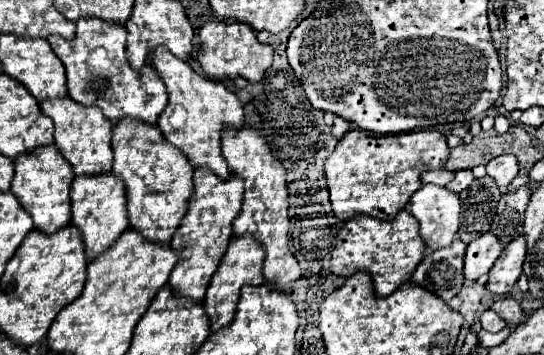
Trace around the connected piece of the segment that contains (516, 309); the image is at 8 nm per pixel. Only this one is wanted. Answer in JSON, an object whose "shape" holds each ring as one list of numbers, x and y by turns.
{"shape":[[502,296,502,298,496,298,494,302,492,302,492,306,490,306,492,310,496,310,508,324,514,324,514,326,518,326,518,324,522,324,524,320,526,320,526,314,524,314,524,310,520,308,520,304,512,298,512,296]]}

